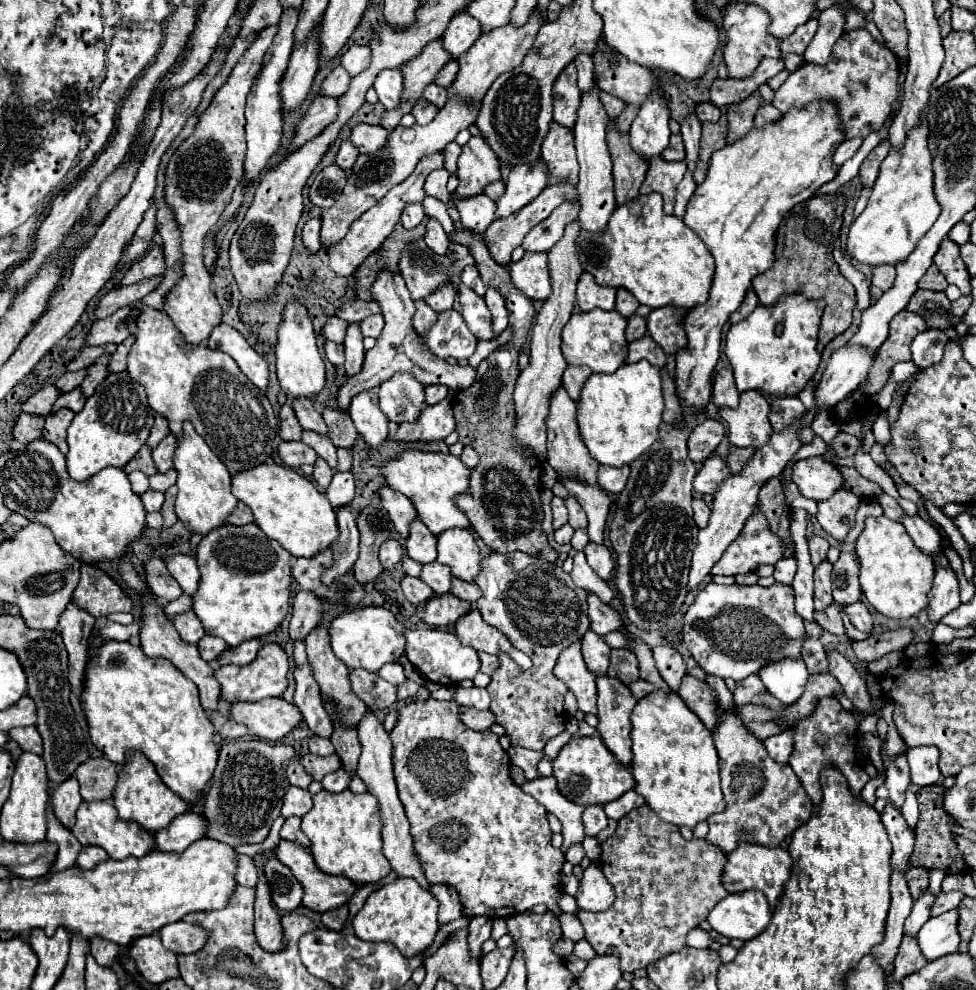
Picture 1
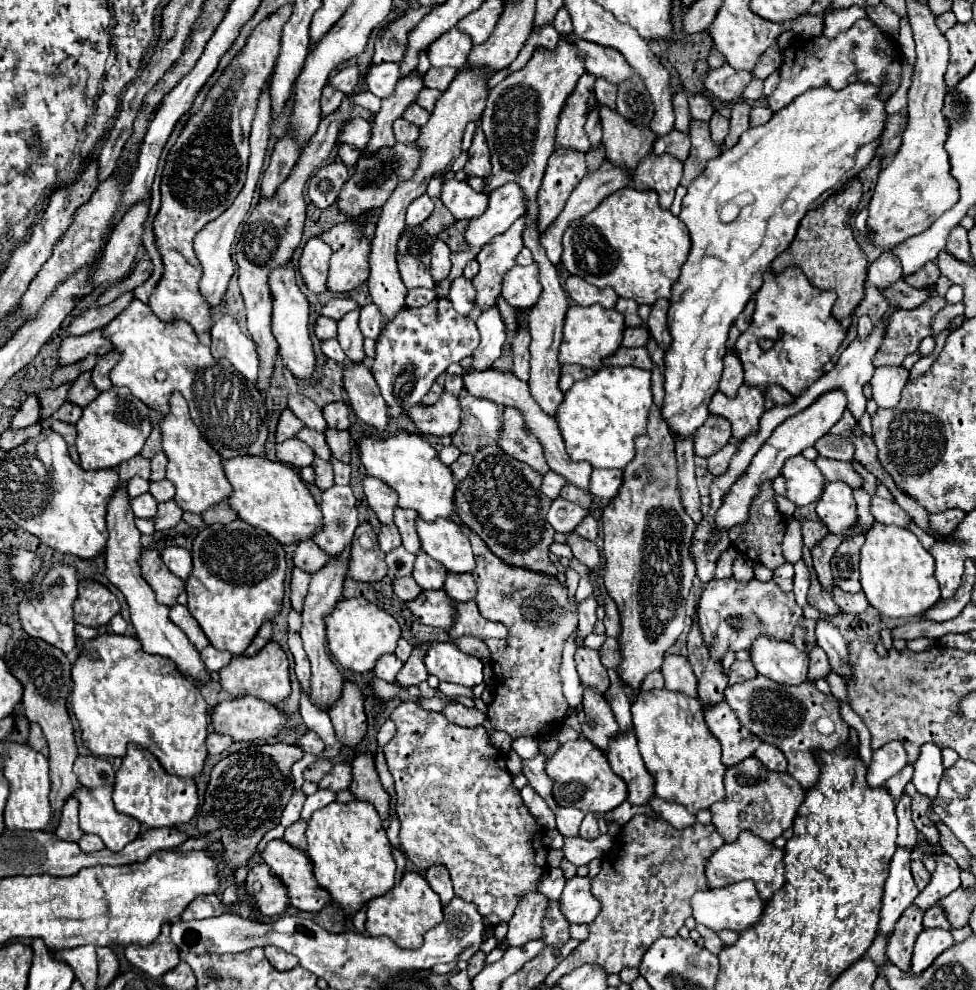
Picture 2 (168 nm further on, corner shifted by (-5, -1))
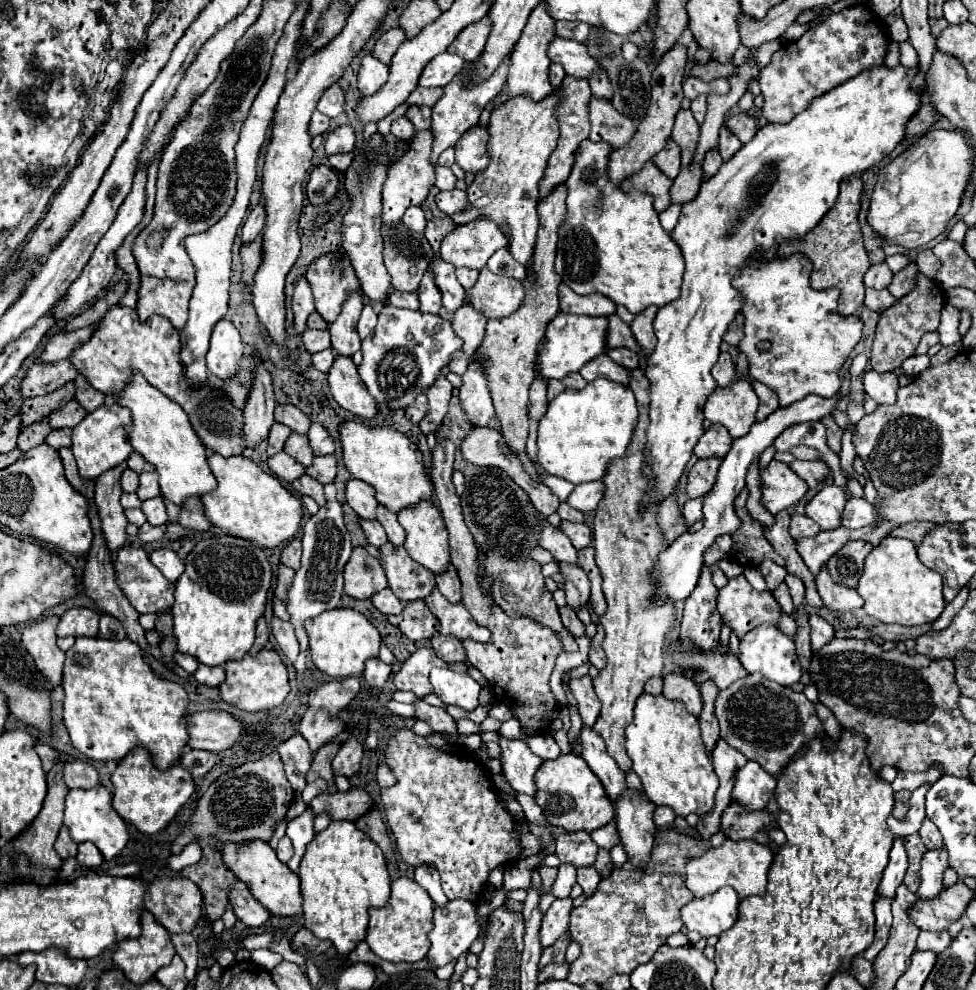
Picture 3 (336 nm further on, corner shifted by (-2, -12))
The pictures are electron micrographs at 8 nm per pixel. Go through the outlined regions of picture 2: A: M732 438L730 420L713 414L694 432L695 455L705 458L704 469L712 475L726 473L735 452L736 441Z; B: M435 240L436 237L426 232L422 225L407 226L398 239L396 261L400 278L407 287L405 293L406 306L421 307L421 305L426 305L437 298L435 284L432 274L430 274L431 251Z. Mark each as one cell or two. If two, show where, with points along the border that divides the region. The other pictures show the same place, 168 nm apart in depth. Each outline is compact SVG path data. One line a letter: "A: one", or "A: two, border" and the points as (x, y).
A: two, border (731, 441), (718, 450), (705, 458)
B: two, border (407, 289), (425, 287), (434, 290)

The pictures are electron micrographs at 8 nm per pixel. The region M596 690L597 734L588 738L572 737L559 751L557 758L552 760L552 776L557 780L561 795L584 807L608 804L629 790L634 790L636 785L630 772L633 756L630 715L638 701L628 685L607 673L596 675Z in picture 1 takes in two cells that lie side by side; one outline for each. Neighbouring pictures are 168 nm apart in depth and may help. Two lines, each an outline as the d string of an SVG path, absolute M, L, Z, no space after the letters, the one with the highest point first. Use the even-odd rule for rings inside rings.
M609 674L596 675L597 700L596 713L598 719L597 734L601 737L605 746L614 754L617 761L624 766L630 767L632 762L632 742L630 738L631 721L630 715L637 705L637 699L629 691L628 685L621 683L621 680L610 677Z
M598 734L588 738L572 737L559 751L557 758L552 760L552 764L552 776L557 780L561 795L584 807L608 804L634 790L636 785L630 767L617 761Z

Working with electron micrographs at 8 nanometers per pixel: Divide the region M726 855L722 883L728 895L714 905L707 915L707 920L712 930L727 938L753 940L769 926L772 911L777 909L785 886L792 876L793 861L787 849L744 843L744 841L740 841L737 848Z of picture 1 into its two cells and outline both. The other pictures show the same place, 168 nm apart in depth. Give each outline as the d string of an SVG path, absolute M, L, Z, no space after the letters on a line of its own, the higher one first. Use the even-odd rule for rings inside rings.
M740 841L733 852L726 854L725 870L722 873L723 887L727 893L734 894L745 890L763 892L769 901L770 910L777 909L785 886L792 876L793 861L787 849L780 847L771 848L759 844L744 843Z
M745 890L723 898L711 909L707 920L712 930L742 941L753 940L769 926L772 918L769 901L763 892Z

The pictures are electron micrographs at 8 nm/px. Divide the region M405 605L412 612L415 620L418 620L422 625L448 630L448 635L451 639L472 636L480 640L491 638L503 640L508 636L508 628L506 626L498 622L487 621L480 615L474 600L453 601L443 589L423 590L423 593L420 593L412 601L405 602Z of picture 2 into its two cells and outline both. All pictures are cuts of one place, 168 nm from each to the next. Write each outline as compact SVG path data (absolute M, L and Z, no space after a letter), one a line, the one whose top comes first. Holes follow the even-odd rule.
M443 589L423 590L405 605L422 625L450 630L456 613L452 601Z
M474 600L452 601L454 606L454 624L448 630L451 639L458 637L472 636L480 640L494 638L503 640L508 636L508 628L501 623L487 621L480 615Z

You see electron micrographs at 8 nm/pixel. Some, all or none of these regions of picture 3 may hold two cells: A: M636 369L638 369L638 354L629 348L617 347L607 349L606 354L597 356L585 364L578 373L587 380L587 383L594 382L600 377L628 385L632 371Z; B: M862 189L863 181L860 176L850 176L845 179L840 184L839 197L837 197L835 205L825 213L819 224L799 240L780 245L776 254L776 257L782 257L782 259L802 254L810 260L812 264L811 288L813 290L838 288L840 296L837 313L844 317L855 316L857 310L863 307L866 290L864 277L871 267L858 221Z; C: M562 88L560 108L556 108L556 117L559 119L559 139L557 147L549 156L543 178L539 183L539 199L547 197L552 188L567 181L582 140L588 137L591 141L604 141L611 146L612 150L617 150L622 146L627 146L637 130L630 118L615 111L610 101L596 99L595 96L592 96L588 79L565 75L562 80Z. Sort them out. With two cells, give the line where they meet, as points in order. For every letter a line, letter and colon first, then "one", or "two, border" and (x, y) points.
A: two, border (605, 354), (618, 363), (631, 371)
B: one
C: two, border (592, 96), (588, 108), (588, 136)

